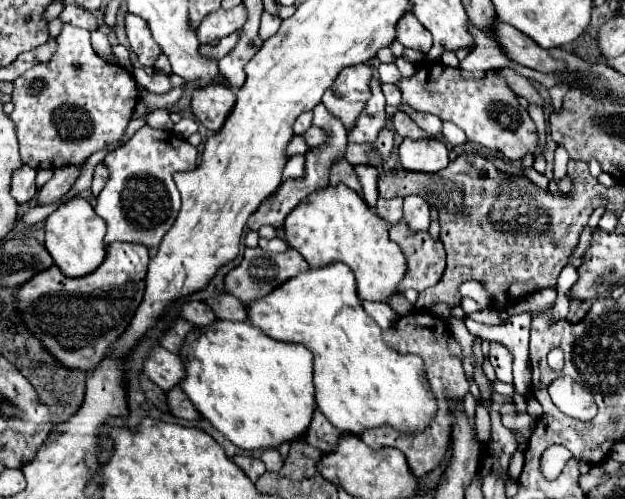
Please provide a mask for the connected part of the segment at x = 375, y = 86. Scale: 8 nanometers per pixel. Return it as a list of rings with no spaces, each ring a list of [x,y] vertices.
[[[371,79],[371,99],[363,107],[363,115],[355,121],[355,131],[347,131],[349,143],[373,143],[377,133],[385,127],[385,97],[381,91],[381,81]]]

